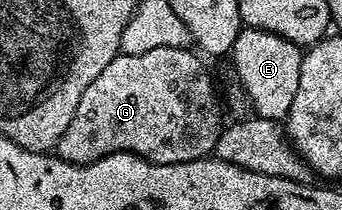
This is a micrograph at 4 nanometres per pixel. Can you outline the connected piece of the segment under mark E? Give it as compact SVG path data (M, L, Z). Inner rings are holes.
M244 27L232 50L234 69L238 72L238 81L250 100L255 114L269 121L281 122L296 99L296 87L300 84L300 63L303 50L296 43L276 35L272 31Z

